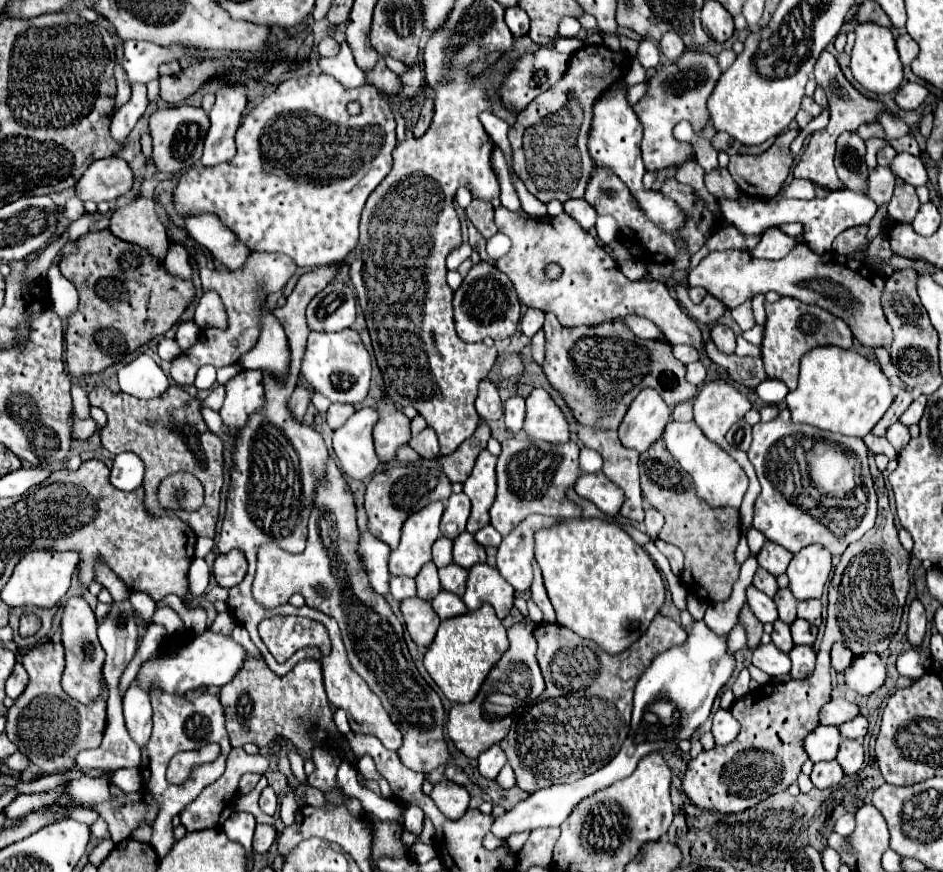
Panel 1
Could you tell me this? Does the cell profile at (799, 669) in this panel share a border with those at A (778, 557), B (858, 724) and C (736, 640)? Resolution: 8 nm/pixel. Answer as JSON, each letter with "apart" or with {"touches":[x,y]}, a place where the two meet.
{"A":"apart","B":"apart","C":"apart"}

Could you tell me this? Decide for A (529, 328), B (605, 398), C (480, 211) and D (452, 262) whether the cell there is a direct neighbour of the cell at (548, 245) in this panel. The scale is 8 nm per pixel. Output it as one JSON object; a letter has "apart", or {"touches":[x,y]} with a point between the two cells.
{"A":{"touches":[535,308]},"B":{"touches":[575,325]},"C":{"touches":[493,220]},"D":"apart"}

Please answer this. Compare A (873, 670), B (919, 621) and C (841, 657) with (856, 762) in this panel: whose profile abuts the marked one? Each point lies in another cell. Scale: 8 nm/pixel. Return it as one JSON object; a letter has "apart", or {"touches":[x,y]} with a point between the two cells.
{"A":"apart","B":"apart","C":"apart"}

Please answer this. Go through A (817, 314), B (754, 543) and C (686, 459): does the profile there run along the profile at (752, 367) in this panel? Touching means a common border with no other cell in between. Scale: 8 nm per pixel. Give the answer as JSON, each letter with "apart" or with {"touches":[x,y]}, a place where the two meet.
{"A":{"touches":[763,367]},"B":"apart","C":"apart"}

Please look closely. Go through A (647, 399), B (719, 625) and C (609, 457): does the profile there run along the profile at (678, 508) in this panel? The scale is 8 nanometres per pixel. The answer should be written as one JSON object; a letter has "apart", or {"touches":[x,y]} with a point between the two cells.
{"A":{"touches":[649,446]},"B":{"touches":[731,589]},"C":{"touches":[640,479]}}

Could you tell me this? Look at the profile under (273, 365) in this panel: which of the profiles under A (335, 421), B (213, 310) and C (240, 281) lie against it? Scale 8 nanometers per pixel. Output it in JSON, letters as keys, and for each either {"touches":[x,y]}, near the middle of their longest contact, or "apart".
{"A":"apart","B":"apart","C":{"touches":[258,332]}}

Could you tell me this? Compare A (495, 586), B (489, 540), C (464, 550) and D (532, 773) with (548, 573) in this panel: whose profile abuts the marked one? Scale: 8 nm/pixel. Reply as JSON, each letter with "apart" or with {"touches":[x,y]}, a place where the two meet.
{"A":"apart","B":"apart","C":"apart","D":{"touches":[599,644]}}

